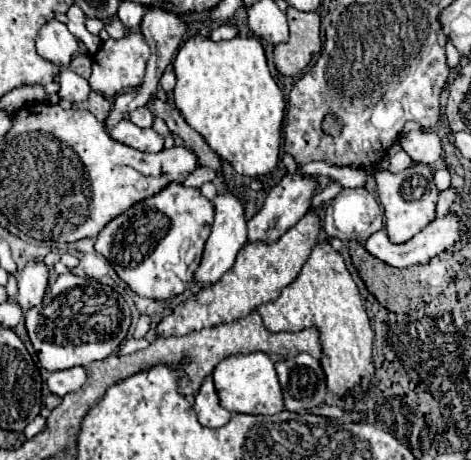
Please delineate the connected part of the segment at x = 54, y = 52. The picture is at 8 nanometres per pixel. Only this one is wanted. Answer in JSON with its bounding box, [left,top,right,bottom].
[37,19,79,65]

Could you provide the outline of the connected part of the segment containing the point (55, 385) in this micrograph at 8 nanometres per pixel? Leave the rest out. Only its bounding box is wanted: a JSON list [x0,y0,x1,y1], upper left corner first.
[47,367,85,397]

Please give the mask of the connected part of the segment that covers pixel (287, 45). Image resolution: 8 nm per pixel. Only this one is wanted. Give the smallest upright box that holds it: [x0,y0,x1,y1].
[275,7,321,75]

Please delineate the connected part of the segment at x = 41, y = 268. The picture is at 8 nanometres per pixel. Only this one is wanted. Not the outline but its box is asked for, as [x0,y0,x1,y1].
[17,263,47,311]

